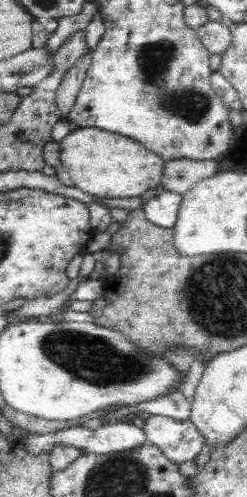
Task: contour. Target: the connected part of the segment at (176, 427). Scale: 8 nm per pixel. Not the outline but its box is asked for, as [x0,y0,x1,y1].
[145,416,207,466]

